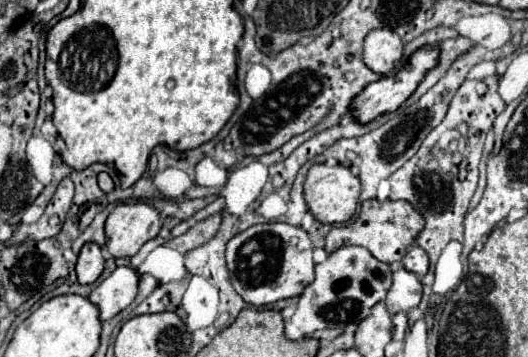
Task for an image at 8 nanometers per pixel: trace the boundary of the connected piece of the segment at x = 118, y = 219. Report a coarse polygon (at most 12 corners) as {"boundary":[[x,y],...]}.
{"boundary":[[121,202],[105,222],[107,250],[135,256],[161,230],[147,202]]}

